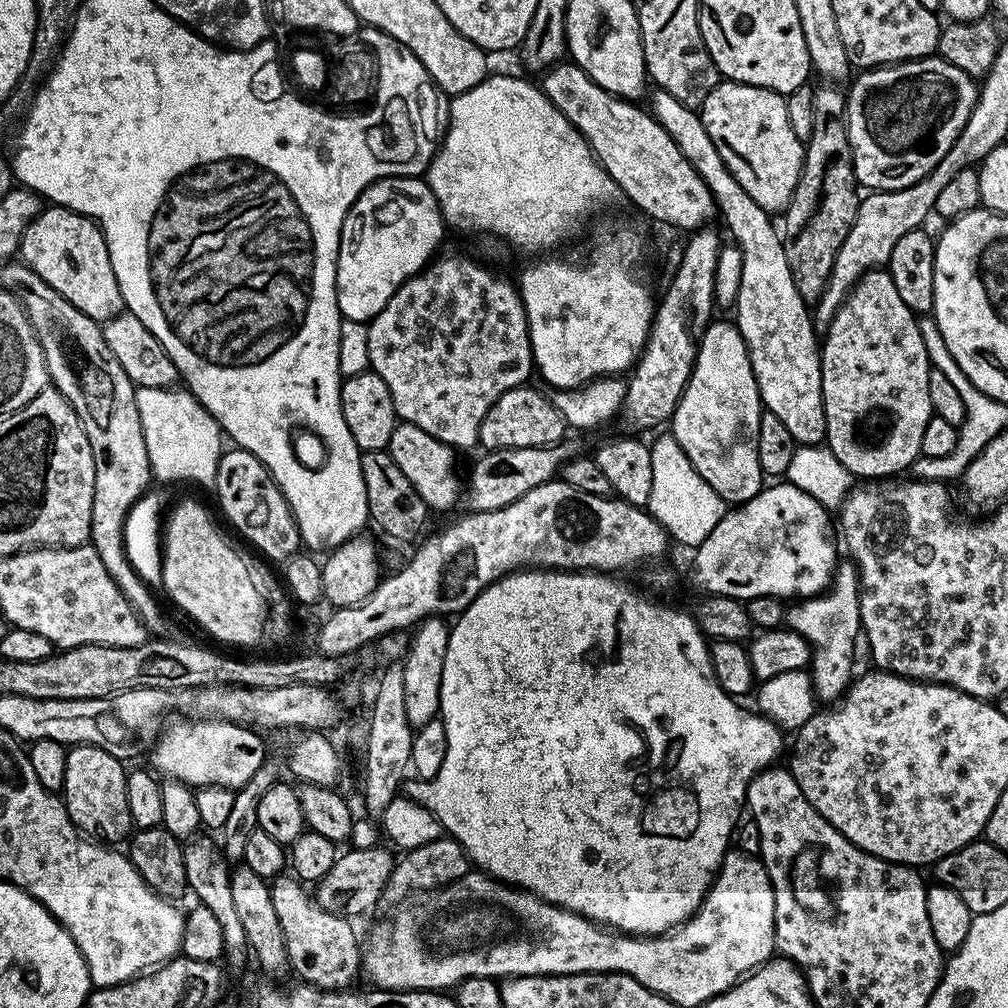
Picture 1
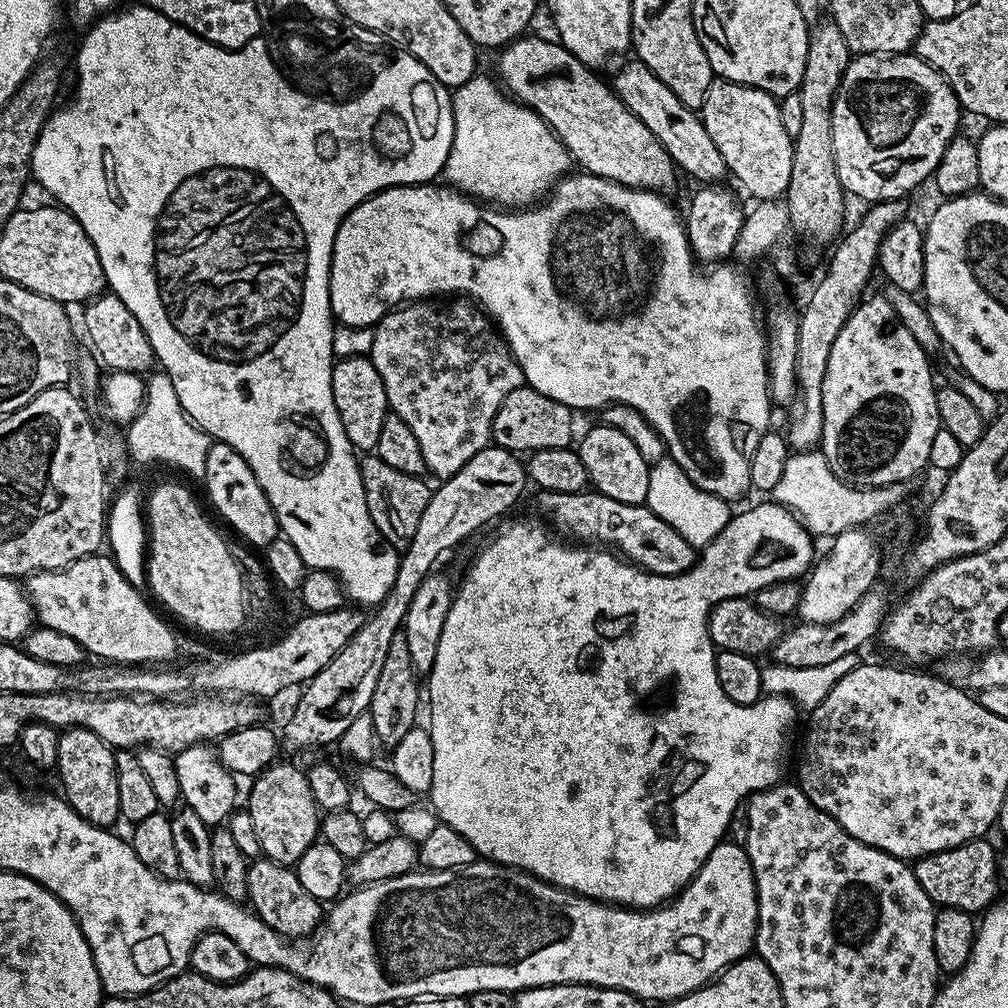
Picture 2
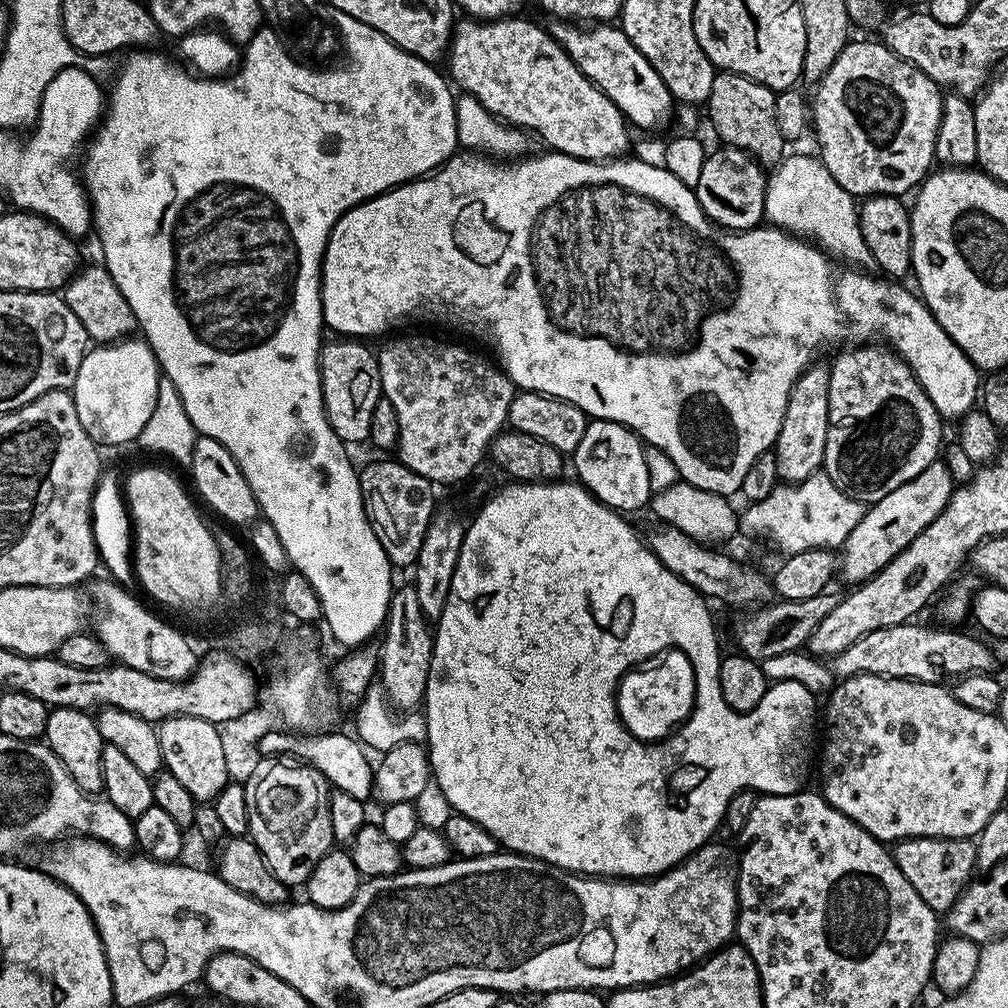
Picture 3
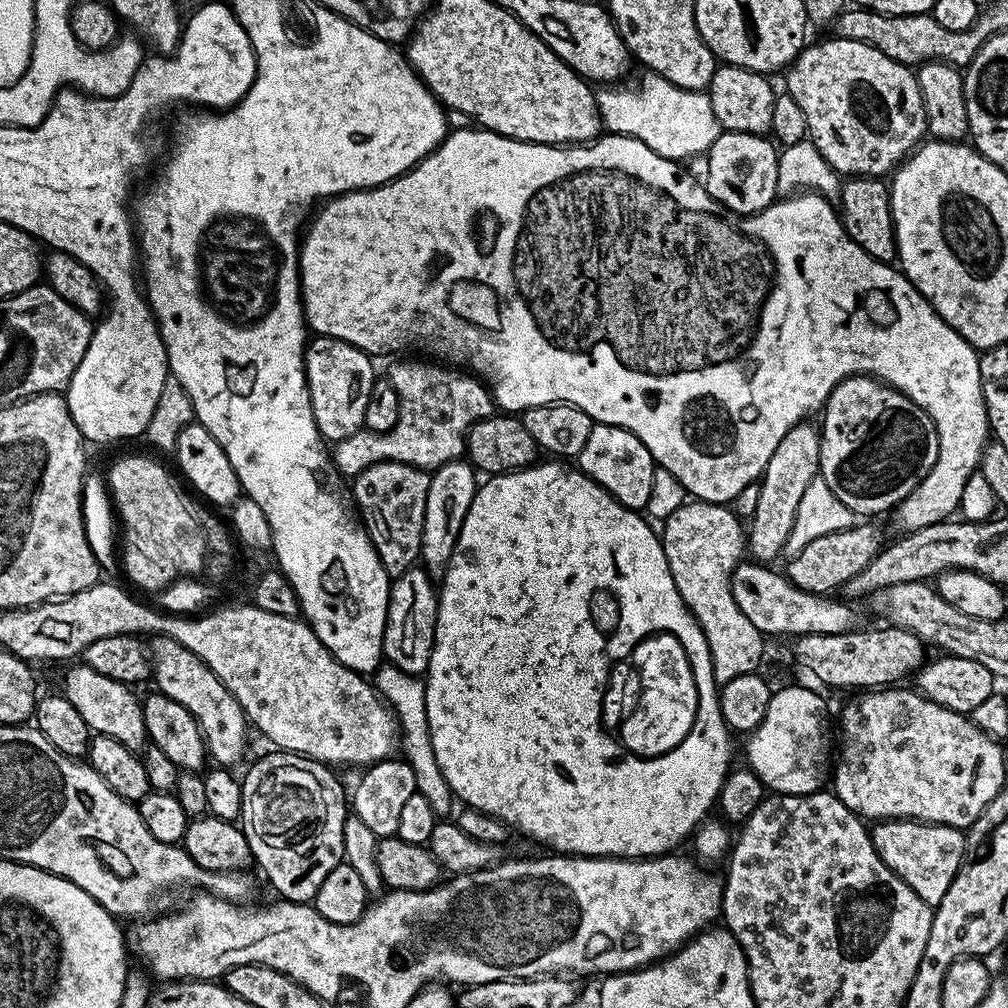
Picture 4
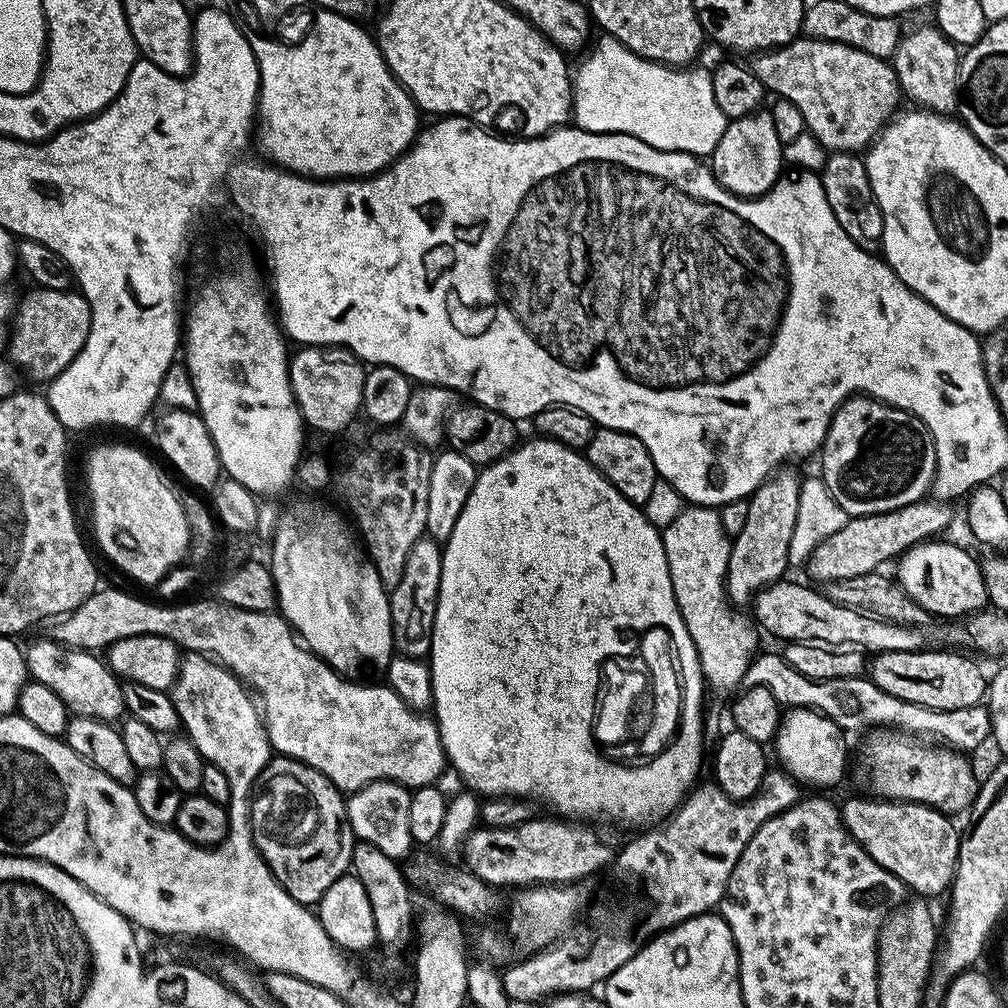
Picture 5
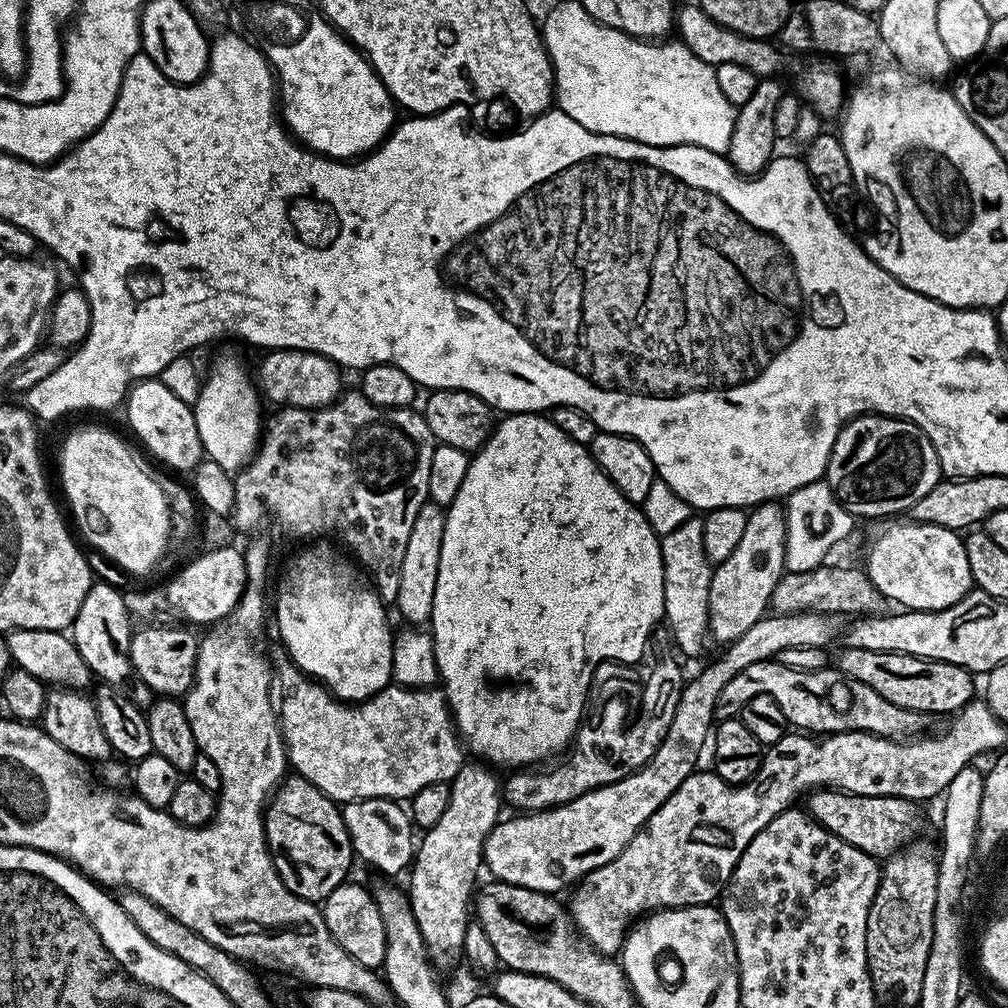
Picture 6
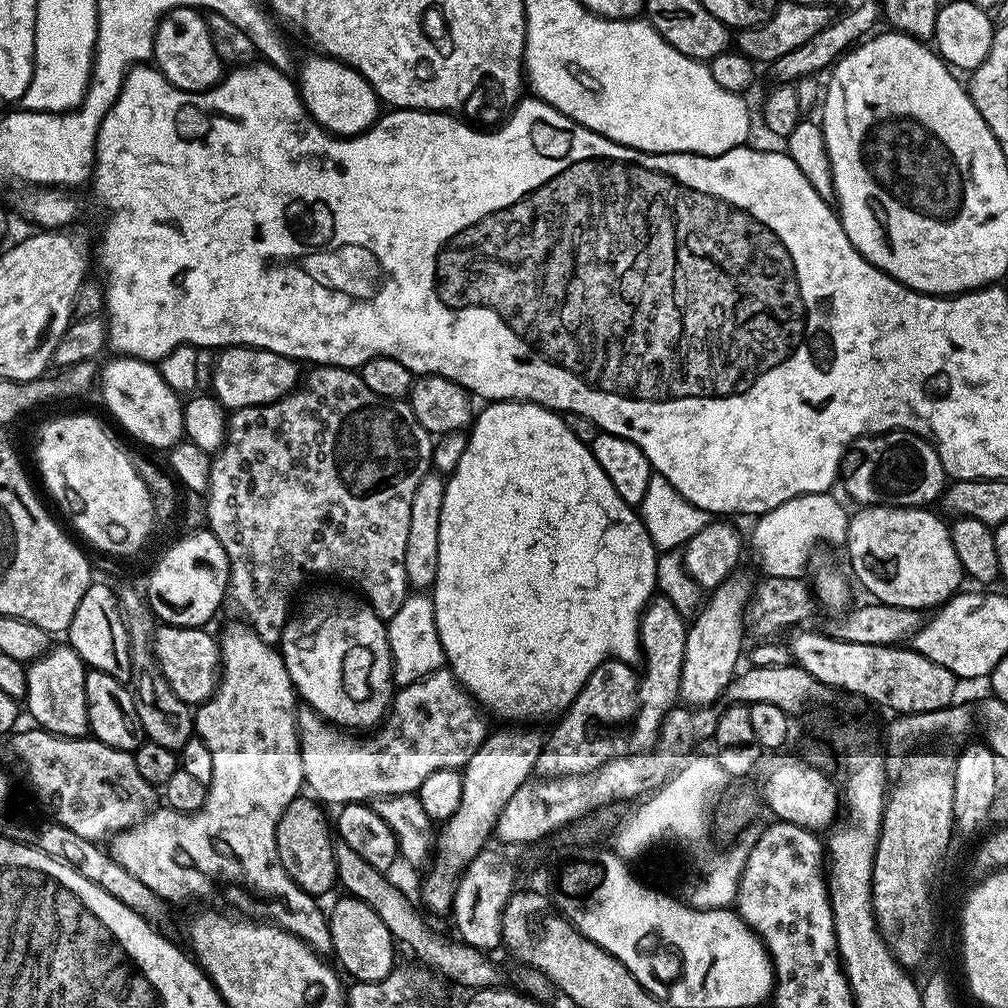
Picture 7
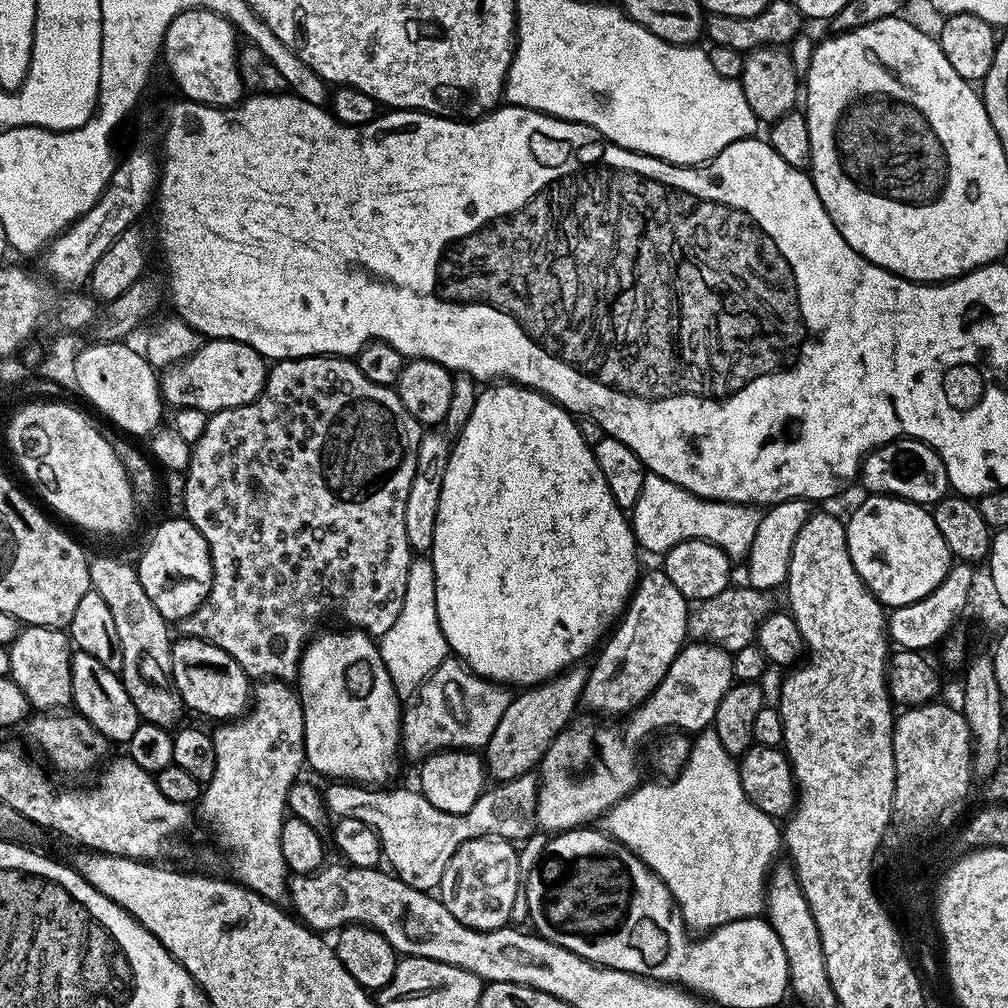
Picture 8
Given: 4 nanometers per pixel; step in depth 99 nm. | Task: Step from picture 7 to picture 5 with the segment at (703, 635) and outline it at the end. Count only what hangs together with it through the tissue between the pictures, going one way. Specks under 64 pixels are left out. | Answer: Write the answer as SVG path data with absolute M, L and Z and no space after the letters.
M777 470L747 497L750 510L746 527L731 541L729 568L725 574L725 590L733 605L751 605L763 588L776 583L789 571L790 538L794 535L794 522L798 522L798 494L801 477L792 472Z

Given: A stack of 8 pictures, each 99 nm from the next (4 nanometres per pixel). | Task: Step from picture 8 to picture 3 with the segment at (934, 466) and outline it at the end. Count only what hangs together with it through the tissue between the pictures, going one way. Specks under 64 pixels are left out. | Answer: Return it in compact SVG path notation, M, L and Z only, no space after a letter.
M868 342L863 346L852 346L844 351L848 350L849 352L842 353L836 361L831 361L830 364L830 422L826 430L826 454L822 470L828 475L830 482L834 482L834 486L838 486L838 490L842 490L842 494L867 506L878 503L882 498L886 498L886 494L898 490L898 486L902 486L902 482L910 482L910 478L918 478L918 474L922 474L922 470L926 470L926 466L937 463L942 452L942 443L940 444L942 417L940 411L934 406L934 402L930 402L930 398L922 390L918 378L910 370L910 366L901 356L897 356L891 347Z

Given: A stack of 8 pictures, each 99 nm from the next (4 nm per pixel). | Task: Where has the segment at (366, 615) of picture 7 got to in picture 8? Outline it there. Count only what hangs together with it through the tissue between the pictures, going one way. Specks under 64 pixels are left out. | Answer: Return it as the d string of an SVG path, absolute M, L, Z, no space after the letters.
M344 631L348 632L317 635L300 656L298 695L304 715L304 758L309 769L312 767L324 776L332 776L328 778L333 781L384 786L391 776L400 772L402 700L396 695L390 674L386 674L377 641L366 632Z

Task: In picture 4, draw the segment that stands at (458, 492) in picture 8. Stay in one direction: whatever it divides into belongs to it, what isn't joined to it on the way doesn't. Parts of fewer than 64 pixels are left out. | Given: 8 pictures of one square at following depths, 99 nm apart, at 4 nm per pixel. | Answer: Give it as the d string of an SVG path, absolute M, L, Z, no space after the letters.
M537 462L530 468L488 476L485 484L483 481L477 487L474 502L470 502L470 510L466 510L466 522L462 522L450 566L442 577L444 585L441 583L438 588L436 641L424 680L426 718L430 722L430 742L434 746L434 758L438 758L442 778L446 778L453 797L459 803L461 800L461 805L477 808L487 816L498 818L513 833L521 832L522 835L545 844L548 847L545 849L553 853L610 856L622 860L646 860L663 856L679 849L676 847L687 836L689 839L709 819L711 812L708 811L717 807L724 779L733 767L733 737L728 723L722 718L720 702L700 704L700 720L696 720L692 736L688 736L688 740L684 740L684 744L680 744L680 748L676 748L672 756L665 754L664 760L643 760L632 752L622 750L622 746L613 744L606 736L602 723L602 698L614 665L627 661L630 650L634 650L638 642L656 632L669 632L679 641L700 640L704 637L703 630L674 584L657 529L652 529L653 525L639 511L622 506L622 502L618 502L605 488L598 486L598 482L591 480L579 467L572 465L571 468L568 465L571 463L568 462L552 463L556 464Z

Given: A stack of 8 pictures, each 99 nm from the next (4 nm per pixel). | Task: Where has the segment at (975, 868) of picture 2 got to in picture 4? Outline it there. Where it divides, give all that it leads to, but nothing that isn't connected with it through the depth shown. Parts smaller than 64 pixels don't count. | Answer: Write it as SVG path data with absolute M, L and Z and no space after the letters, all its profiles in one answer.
M882 820L873 823L870 831L874 850L889 870L902 878L922 902L940 904L964 864L965 833L954 826L924 824L920 820Z

